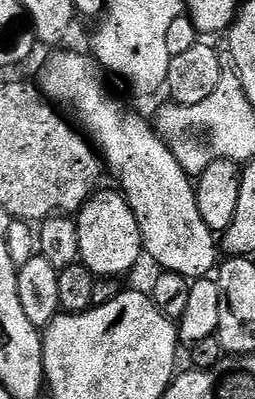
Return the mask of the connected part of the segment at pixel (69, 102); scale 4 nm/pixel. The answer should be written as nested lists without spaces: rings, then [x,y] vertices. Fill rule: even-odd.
[[[57,49],[52,52],[53,55],[49,60],[46,61],[45,64],[41,67],[41,72],[35,76],[35,81],[37,85],[41,88],[41,94],[45,96],[48,102],[56,105],[62,112],[68,113],[75,120],[76,126],[80,128],[82,132],[87,136],[90,143],[93,144],[98,155],[101,156],[104,166],[107,168],[108,174],[109,171],[111,174],[117,178],[116,186],[120,188],[123,192],[125,200],[131,205],[131,209],[135,213],[135,217],[139,221],[139,229],[141,230],[141,241],[143,244],[143,251],[146,256],[149,255],[154,259],[155,262],[161,266],[160,270],[162,272],[170,271],[171,273],[175,273],[176,275],[182,275],[184,279],[190,281],[196,281],[199,279],[206,278],[210,274],[209,271],[218,266],[219,258],[217,259],[217,251],[219,255],[219,243],[215,240],[215,232],[212,231],[210,227],[208,227],[203,221],[203,216],[199,214],[199,205],[197,204],[197,189],[194,183],[194,180],[187,174],[183,168],[179,165],[179,161],[176,157],[173,156],[173,150],[168,147],[165,143],[164,139],[161,138],[160,135],[157,134],[154,124],[152,122],[149,123],[145,119],[140,119],[139,116],[136,115],[133,111],[128,111],[127,108],[124,107],[123,104],[120,103],[119,100],[116,99],[115,96],[109,92],[109,87],[105,84],[105,78],[107,78],[106,72],[103,70],[100,63],[97,62],[96,58],[92,54],[86,53],[84,55],[81,51],[61,51],[65,49]]]

